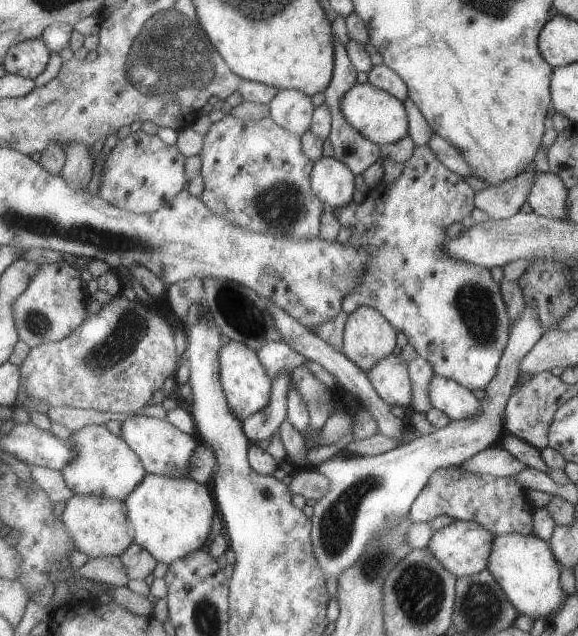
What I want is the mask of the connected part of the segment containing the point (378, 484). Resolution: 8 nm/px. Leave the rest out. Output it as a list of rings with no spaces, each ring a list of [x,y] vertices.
[[[525,304],[523,313],[510,326],[509,339],[501,354],[496,372],[493,374],[488,385],[485,386],[484,397],[479,400],[479,411],[470,418],[450,421],[444,428],[435,429],[434,432],[421,435],[404,444],[386,451],[384,453],[352,458],[329,458],[319,464],[311,465],[306,462],[306,467],[312,468],[323,474],[329,482],[329,489],[322,498],[319,498],[313,506],[313,515],[309,518],[311,529],[309,537],[312,545],[313,557],[317,565],[321,568],[326,577],[336,577],[347,569],[360,556],[365,549],[367,542],[382,531],[389,529],[397,523],[400,517],[409,514],[409,510],[414,498],[420,489],[426,484],[432,472],[442,467],[461,465],[467,458],[478,454],[485,448],[493,447],[497,444],[504,433],[503,412],[508,397],[513,393],[513,389],[518,384],[518,363],[519,360],[534,346],[534,343],[542,334],[535,310]]]

